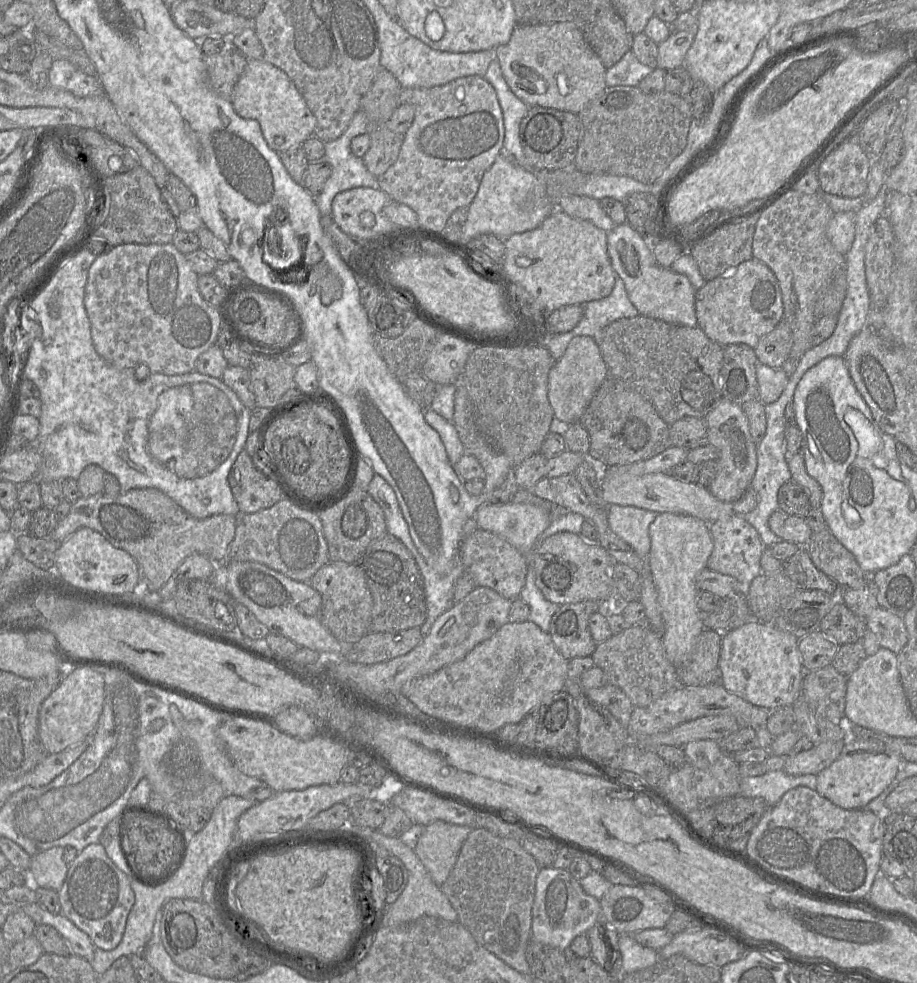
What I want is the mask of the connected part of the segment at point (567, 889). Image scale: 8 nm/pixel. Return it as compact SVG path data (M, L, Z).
M540 868L532 907L532 939L563 951L575 937L586 934L599 921L602 921L600 900L586 894L567 869Z

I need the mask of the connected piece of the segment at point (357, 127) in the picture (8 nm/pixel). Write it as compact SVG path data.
M360 109L355 113L344 132L335 140L324 143L324 159L331 166L331 175L315 202L322 216L331 216L334 197L343 191L357 187L378 188L377 178L364 165L363 158L355 156L351 151L351 140L357 135L369 134L372 131L370 118Z

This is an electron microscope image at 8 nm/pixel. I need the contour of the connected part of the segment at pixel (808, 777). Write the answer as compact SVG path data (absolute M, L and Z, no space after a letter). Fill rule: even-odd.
M784 770L768 771L764 775L756 777L742 777L739 794L743 797L762 798L768 808L775 806L782 796L798 786L816 789L817 775L805 774L793 776Z

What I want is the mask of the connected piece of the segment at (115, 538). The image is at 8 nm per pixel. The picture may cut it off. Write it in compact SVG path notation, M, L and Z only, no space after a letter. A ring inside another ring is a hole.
M145 488L121 491L117 496L80 497L72 503L68 515L57 522L51 537L61 542L83 527L99 532L114 547L125 550L135 559L147 589L157 592L189 555L199 554L215 563L224 562L237 524L233 515L194 518L160 490Z

